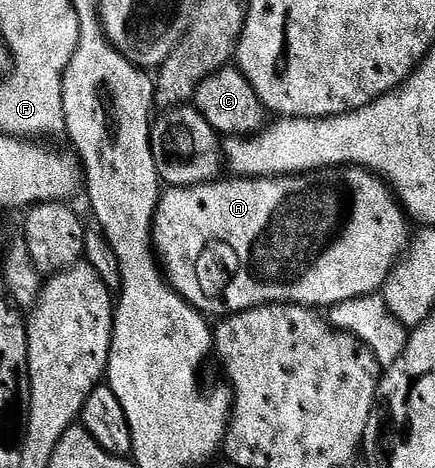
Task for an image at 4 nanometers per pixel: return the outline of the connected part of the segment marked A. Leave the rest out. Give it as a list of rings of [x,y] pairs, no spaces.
[[[354,163],[329,169],[329,174],[305,173],[303,176],[233,177],[233,182],[209,180],[190,186],[172,186],[161,193],[156,204],[156,215],[152,218],[152,245],[154,253],[166,275],[169,286],[183,296],[195,310],[205,316],[240,314],[253,306],[269,304],[299,304],[309,308],[324,308],[335,302],[347,304],[354,298],[363,298],[383,287],[388,273],[396,265],[402,248],[410,241],[410,219],[387,182],[374,180],[371,170]]]

